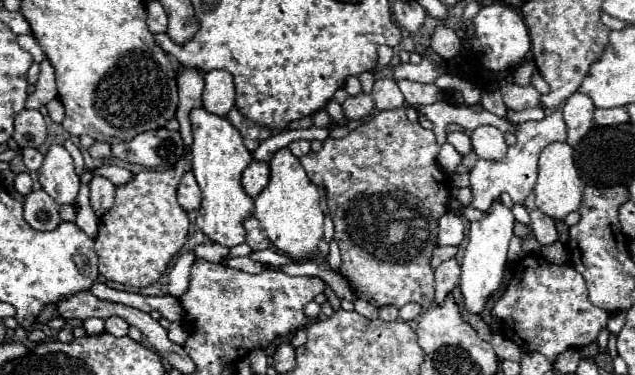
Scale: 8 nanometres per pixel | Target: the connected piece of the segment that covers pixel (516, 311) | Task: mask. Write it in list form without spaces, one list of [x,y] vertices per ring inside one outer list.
[[[525,255],[507,291],[495,303],[493,315],[507,323],[507,335],[523,349],[537,351],[555,359],[567,347],[585,347],[593,343],[607,325],[609,315],[595,307],[587,297],[587,285],[581,273],[571,265],[553,265],[541,255]]]

